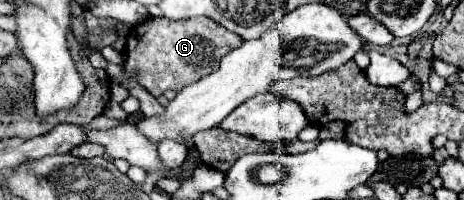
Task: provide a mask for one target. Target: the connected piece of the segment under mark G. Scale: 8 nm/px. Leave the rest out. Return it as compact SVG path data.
M149 18L129 32L123 68L135 72L135 80L153 96L161 96L165 90L181 92L185 86L211 74L211 64L217 64L229 52L229 46L241 44L243 40L237 34L231 34L209 18L189 18L179 22Z

